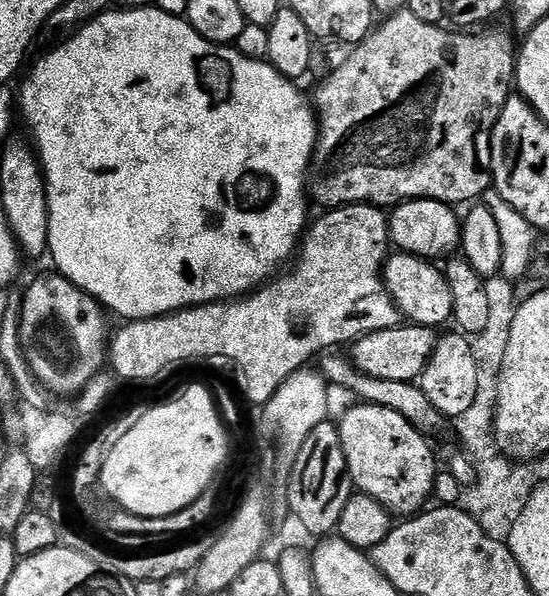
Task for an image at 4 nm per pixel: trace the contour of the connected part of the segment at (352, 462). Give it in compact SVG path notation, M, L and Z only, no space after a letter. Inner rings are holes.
M364 402L355 406L359 407L349 408L343 420L337 423L339 447L346 459L345 471L355 482L354 490L378 501L392 516L414 516L424 506L423 498L430 496L435 486L437 468L427 448L428 440L404 415L393 409Z

